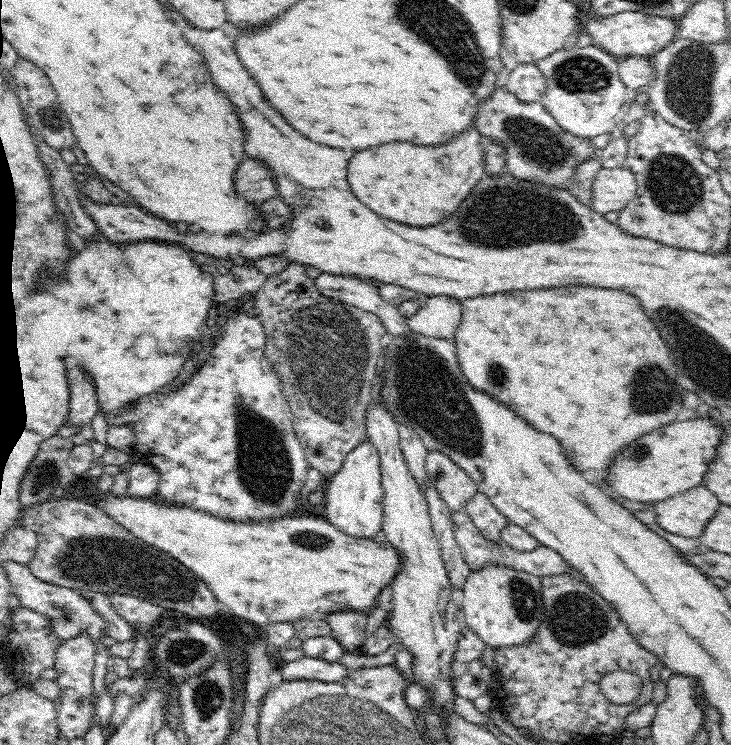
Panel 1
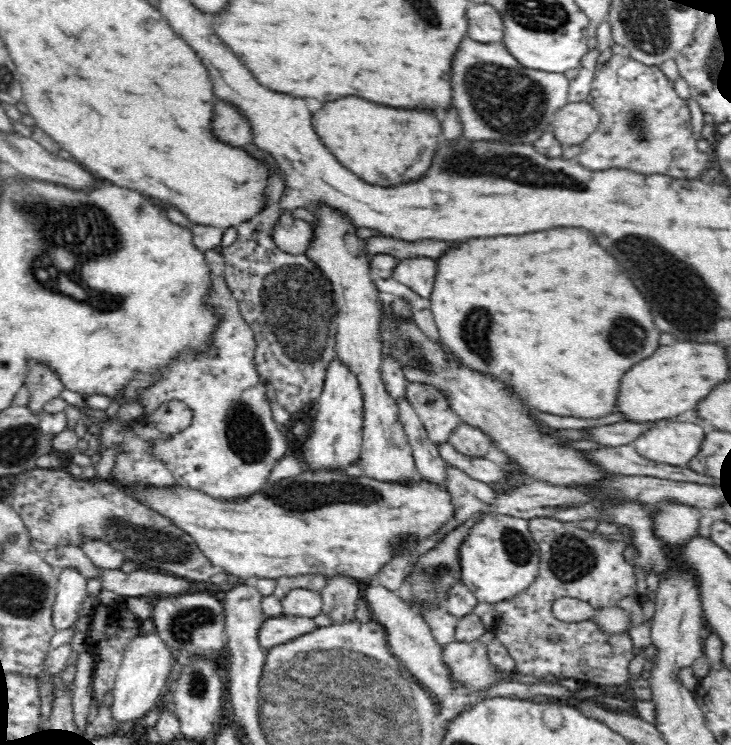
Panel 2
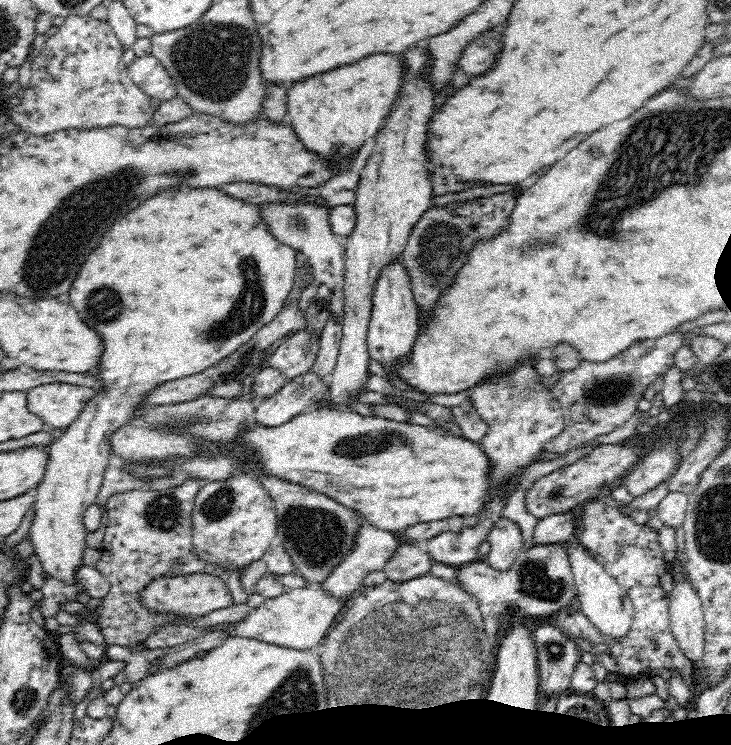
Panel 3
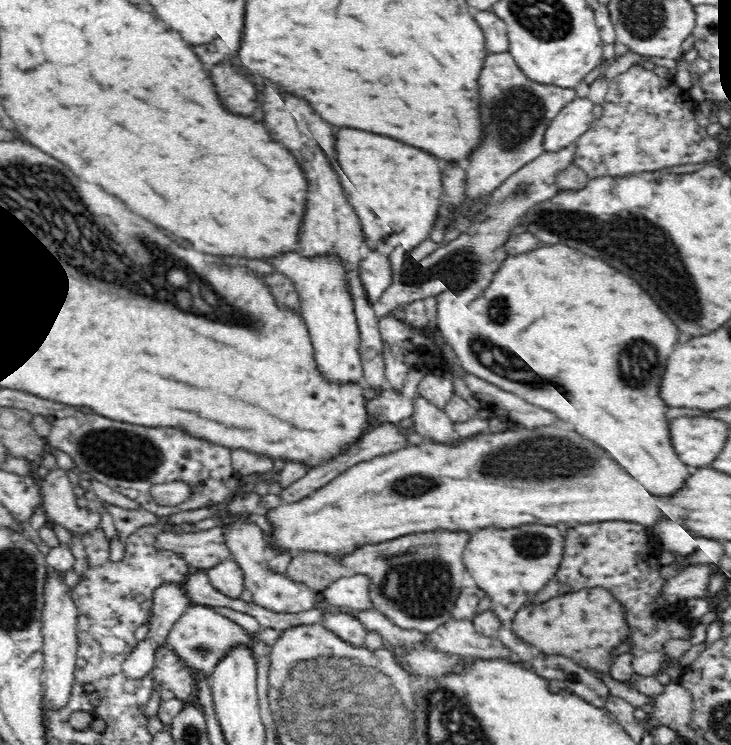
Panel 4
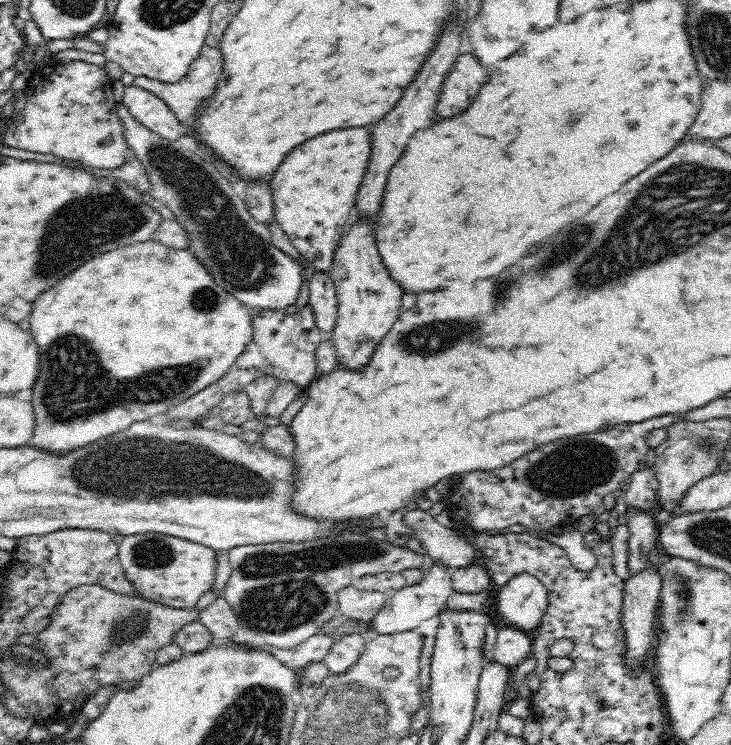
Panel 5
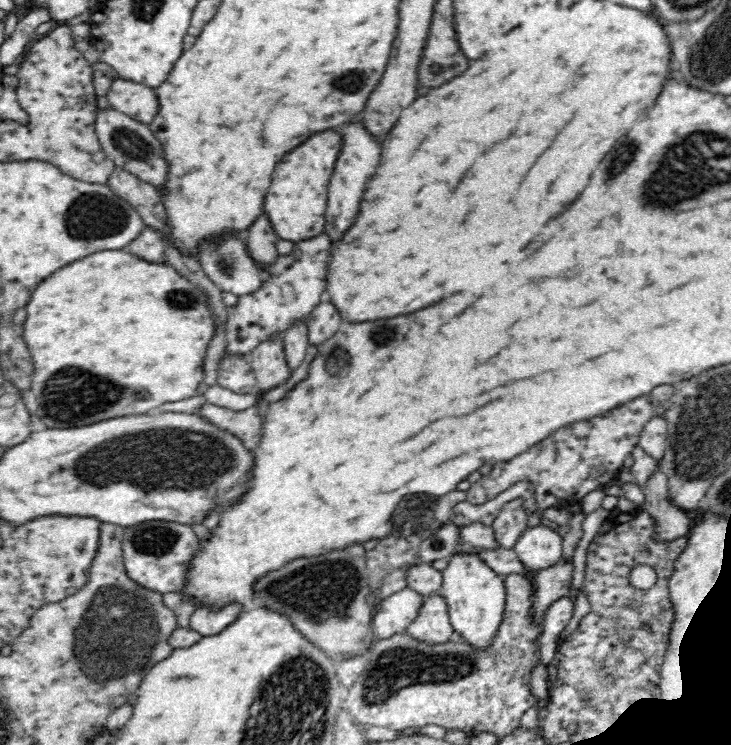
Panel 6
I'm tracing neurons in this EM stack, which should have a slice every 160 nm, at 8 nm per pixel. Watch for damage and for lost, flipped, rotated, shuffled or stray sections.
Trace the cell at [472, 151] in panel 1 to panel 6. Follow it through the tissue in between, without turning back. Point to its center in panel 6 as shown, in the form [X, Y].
[297, 202]

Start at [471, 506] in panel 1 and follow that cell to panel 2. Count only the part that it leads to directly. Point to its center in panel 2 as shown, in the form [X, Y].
[469, 442]

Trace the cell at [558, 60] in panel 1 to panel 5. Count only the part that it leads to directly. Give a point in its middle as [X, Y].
[163, 19]

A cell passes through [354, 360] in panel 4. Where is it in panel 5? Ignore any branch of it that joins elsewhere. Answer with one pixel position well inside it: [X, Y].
[370, 299]

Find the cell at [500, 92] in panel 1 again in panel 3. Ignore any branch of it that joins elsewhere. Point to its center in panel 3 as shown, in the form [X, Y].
[215, 76]

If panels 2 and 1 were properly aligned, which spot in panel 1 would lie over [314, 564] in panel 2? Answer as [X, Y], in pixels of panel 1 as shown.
[332, 610]

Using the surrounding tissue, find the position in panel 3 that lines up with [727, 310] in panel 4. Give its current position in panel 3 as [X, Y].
[6, 270]

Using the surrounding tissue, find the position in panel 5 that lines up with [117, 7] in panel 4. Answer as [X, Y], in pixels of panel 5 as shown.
[587, 23]

